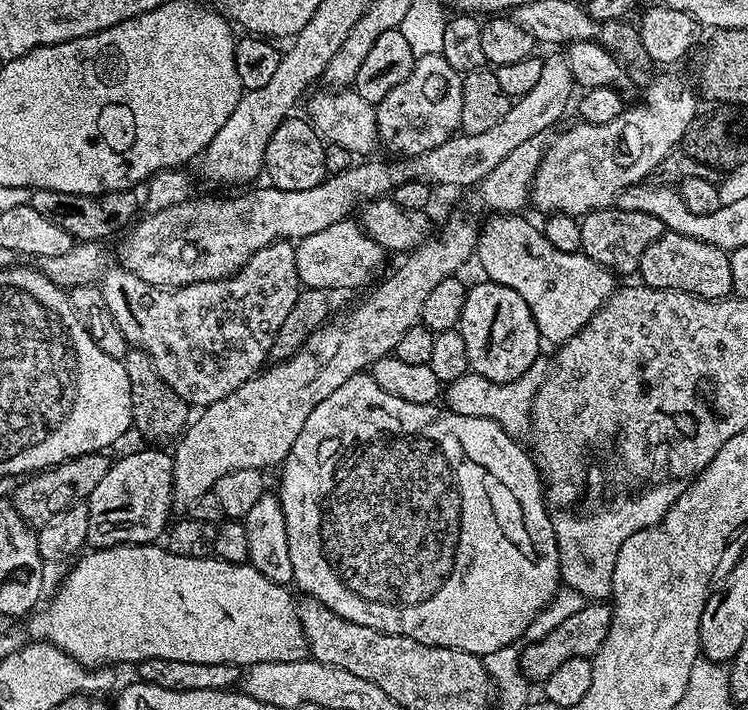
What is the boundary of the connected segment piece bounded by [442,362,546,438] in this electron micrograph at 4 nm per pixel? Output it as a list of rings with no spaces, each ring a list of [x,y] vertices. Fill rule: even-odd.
[[[537,362],[530,366],[530,370],[526,370],[526,374],[522,374],[518,378],[514,378],[510,382],[503,384],[502,382],[494,382],[490,378],[482,378],[477,372],[469,370],[462,378],[454,378],[447,381],[446,387],[442,392],[443,403],[454,414],[466,414],[474,418],[490,418],[494,422],[498,422],[498,426],[506,429],[510,435],[517,438],[523,437],[523,432],[527,433],[530,428],[530,413],[532,410],[532,399],[541,382],[546,379],[546,368],[543,363]]]

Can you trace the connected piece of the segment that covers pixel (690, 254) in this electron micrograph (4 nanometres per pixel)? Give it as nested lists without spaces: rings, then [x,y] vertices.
[[[665,231],[664,236],[658,238],[658,242],[650,242],[650,246],[646,246],[646,254],[642,254],[640,259],[638,276],[649,288],[666,288],[669,292],[688,292],[691,296],[701,296],[704,300],[722,300],[732,296],[732,279],[730,278],[730,258],[728,257],[728,252],[718,246],[710,246],[710,242],[698,242],[698,238],[686,238],[677,232]]]

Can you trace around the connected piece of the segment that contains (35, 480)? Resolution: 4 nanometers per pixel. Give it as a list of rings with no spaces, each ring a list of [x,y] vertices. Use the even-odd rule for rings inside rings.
[[[87,452],[84,456],[75,456],[73,460],[63,460],[53,468],[45,468],[29,475],[15,485],[10,496],[10,503],[18,510],[18,514],[30,526],[39,526],[50,522],[58,514],[62,514],[71,504],[87,501],[88,496],[106,478],[110,463],[107,455],[98,452]]]

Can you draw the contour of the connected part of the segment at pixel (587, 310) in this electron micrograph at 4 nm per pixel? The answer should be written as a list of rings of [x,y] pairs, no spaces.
[[[492,214],[489,220],[482,224],[476,237],[475,259],[480,259],[480,268],[485,272],[487,279],[493,284],[510,286],[514,294],[519,294],[522,302],[530,306],[530,314],[538,326],[541,337],[548,340],[552,346],[559,346],[565,340],[569,340],[612,296],[618,287],[617,277],[603,268],[598,262],[594,262],[583,252],[563,252],[558,250],[545,238],[543,231],[536,228],[520,214]]]

